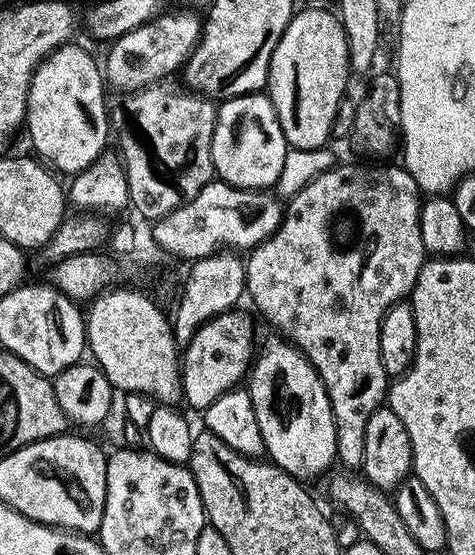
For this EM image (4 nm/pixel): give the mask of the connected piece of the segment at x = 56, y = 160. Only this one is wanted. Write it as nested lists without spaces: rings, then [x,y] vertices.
[[[75,44],[60,45],[38,66],[29,83],[25,118],[25,133],[31,136],[34,152],[52,170],[66,175],[89,167],[108,148],[107,101],[103,98],[105,77],[100,62],[98,65]]]

